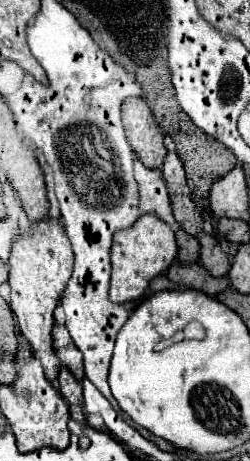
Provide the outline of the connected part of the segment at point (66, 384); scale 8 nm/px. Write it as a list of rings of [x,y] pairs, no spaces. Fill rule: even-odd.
[[[61,368],[61,372],[59,372],[59,388],[61,388],[61,396],[69,404],[73,416],[81,416],[83,414],[81,412],[81,408],[83,408],[83,388],[67,368]]]

